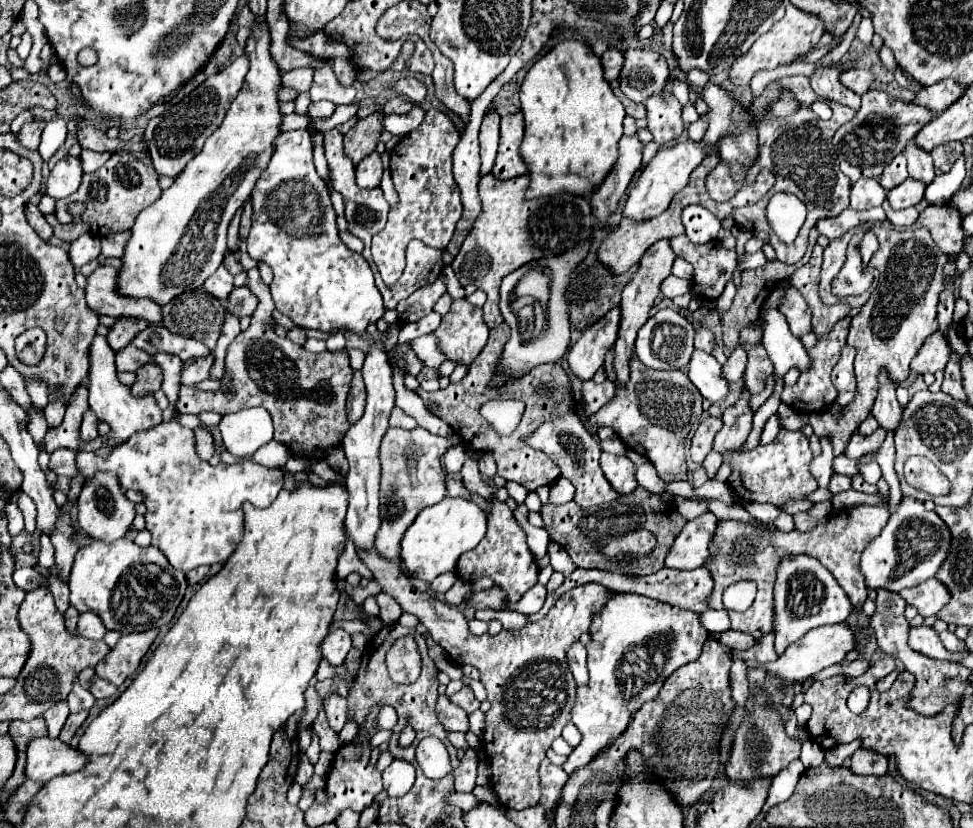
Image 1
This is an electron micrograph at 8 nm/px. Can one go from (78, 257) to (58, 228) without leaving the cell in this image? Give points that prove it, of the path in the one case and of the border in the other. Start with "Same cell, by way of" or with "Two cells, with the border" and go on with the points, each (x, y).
Two cells, with the border (68, 244), (71, 244), (75, 239), (78, 239), (81, 235), (90, 232)

